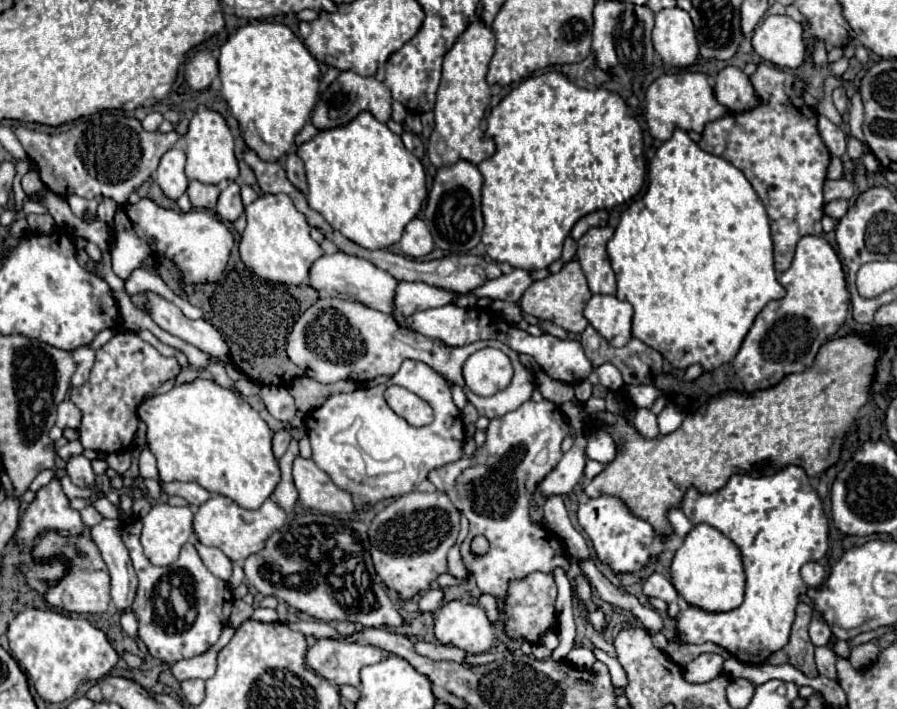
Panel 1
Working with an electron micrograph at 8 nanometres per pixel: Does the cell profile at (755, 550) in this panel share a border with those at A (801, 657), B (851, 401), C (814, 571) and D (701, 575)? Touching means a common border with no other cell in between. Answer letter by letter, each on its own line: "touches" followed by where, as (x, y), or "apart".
A: touches (791, 625)
B: touches (748, 474)
C: touches (800, 573)
D: touches (743, 569)

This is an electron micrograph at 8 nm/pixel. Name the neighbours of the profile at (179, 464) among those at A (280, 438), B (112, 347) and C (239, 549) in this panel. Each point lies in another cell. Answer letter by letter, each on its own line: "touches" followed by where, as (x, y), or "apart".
A: touches (272, 449)
B: touches (136, 407)
C: touches (238, 503)

